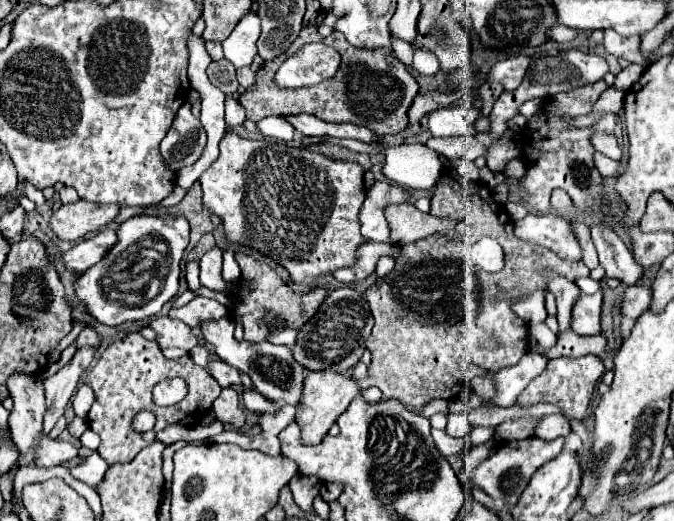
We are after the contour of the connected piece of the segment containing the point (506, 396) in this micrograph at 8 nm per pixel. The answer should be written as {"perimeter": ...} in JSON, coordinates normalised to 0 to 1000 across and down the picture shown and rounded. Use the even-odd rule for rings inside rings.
{"perimeter":[[[783,672],[772,695],[760,706],[745,706],[736,714],[736,737],[739,737],[739,756],[730,764],[730,775],[739,779],[760,779],[769,756],[795,726],[807,714],[813,699],[813,687],[798,676],[798,672]]]}

